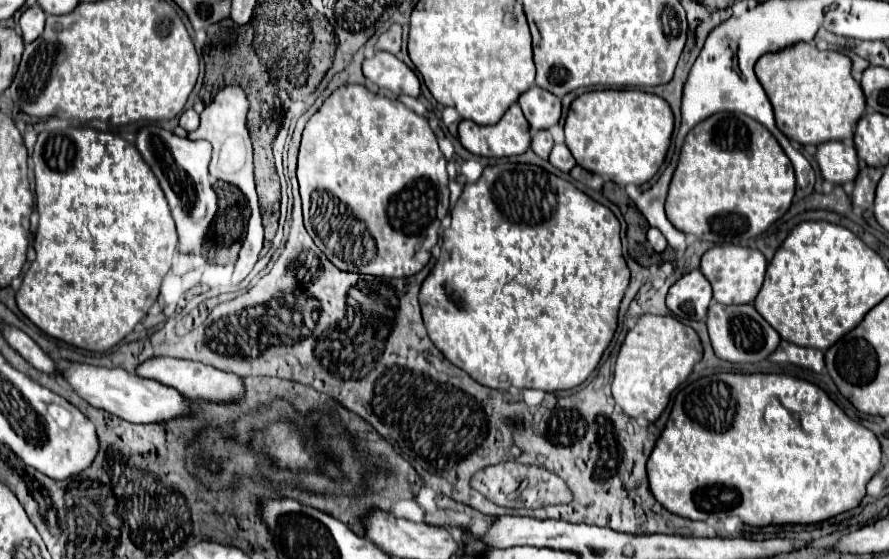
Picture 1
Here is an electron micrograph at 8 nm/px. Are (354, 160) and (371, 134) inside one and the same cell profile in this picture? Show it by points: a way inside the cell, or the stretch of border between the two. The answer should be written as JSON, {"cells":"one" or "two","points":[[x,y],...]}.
{"cells":"one","points":[[366,153]]}

